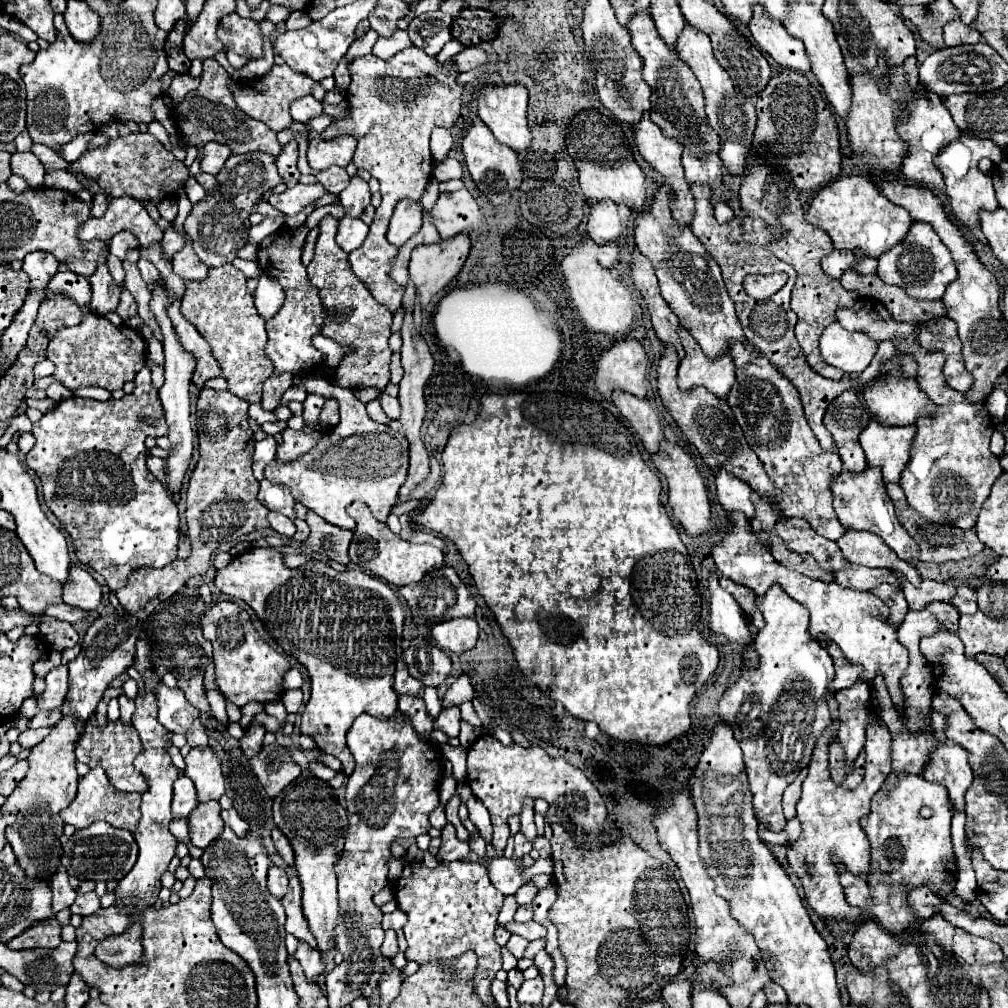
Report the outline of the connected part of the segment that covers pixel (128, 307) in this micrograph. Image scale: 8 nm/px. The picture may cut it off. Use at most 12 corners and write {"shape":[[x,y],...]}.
{"shape":[[122,288],[116,312],[128,320],[136,316],[134,296]]}

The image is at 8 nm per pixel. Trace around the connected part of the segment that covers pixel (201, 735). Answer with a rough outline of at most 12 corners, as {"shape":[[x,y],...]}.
{"shape":[[156,684],[158,722],[184,734],[192,748],[206,748],[200,712],[180,688]]}

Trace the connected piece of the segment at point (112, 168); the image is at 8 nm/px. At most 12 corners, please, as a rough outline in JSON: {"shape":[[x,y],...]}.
{"shape":[[152,134],[112,138],[68,172],[160,204],[188,168]]}

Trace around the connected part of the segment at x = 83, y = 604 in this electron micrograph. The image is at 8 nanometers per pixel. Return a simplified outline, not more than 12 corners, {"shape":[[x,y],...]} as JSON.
{"shape":[[80,566],[70,568],[66,604],[96,610],[102,586]]}

